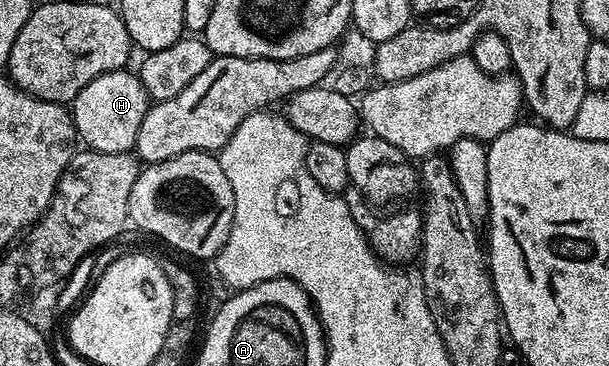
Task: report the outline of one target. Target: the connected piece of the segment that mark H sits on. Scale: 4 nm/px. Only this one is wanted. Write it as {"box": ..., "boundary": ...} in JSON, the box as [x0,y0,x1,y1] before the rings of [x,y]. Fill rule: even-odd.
{"box":[74,68,151,153],"boundary":[[[125,68],[102,73],[74,97],[74,132],[85,148],[95,149],[101,153],[131,152],[136,143],[136,135],[140,135],[140,123],[144,123],[144,115],[151,104],[137,72]]]}

